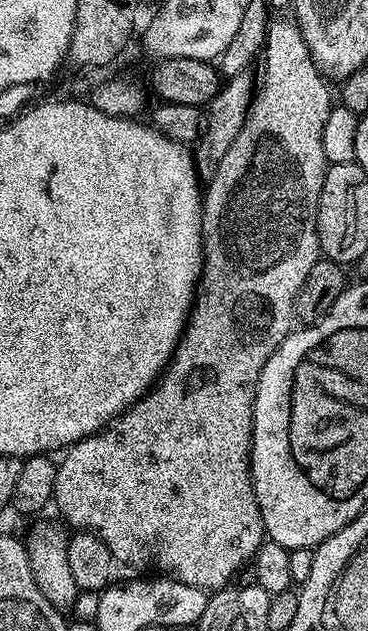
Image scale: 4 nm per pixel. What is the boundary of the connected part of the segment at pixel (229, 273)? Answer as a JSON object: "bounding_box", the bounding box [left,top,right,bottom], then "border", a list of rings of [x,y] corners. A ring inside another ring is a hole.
{"bounding_box":[53,19,332,591],"border":[[[276,19],[269,22],[269,29],[266,31],[266,40],[260,50],[260,65],[262,61],[262,74],[257,74],[256,88],[253,97],[250,99],[250,110],[246,113],[244,123],[240,127],[240,131],[236,135],[236,139],[232,139],[232,147],[228,147],[228,152],[224,154],[224,159],[220,159],[220,167],[216,167],[216,175],[209,178],[207,187],[204,189],[204,196],[202,197],[202,280],[198,283],[198,294],[194,298],[194,307],[190,310],[190,317],[186,320],[186,329],[182,333],[178,345],[174,349],[174,355],[166,364],[166,369],[162,372],[162,376],[158,378],[155,386],[150,392],[143,395],[135,405],[129,406],[126,412],[115,417],[105,429],[101,429],[98,433],[93,433],[91,437],[85,437],[83,441],[76,441],[73,445],[65,450],[63,461],[57,462],[58,470],[56,471],[56,487],[54,488],[53,504],[58,505],[58,509],[62,512],[62,517],[68,524],[74,525],[75,530],[85,531],[88,533],[95,533],[100,539],[104,539],[104,543],[108,543],[108,551],[112,551],[115,562],[119,566],[131,565],[134,569],[154,569],[155,574],[173,577],[174,580],[180,583],[188,583],[192,587],[200,587],[207,591],[217,591],[225,589],[231,584],[230,581],[242,568],[249,566],[254,559],[254,553],[259,549],[264,540],[264,530],[262,527],[262,516],[260,515],[260,507],[256,503],[256,495],[252,487],[252,479],[250,478],[250,444],[252,443],[252,419],[254,418],[254,400],[256,399],[256,387],[260,379],[260,371],[264,371],[264,363],[268,363],[268,359],[276,351],[276,347],[280,347],[280,343],[284,338],[292,332],[292,324],[295,320],[294,315],[294,300],[296,295],[304,287],[304,279],[308,279],[308,271],[312,271],[312,267],[320,259],[320,250],[318,247],[318,196],[322,190],[324,183],[324,175],[328,168],[328,162],[324,155],[324,147],[322,146],[322,136],[324,135],[324,119],[328,119],[332,108],[332,100],[330,101],[330,85],[331,82],[327,80],[322,73],[319,72],[316,63],[310,57],[309,49],[305,45],[302,38],[301,31],[293,20],[276,21]]]}

